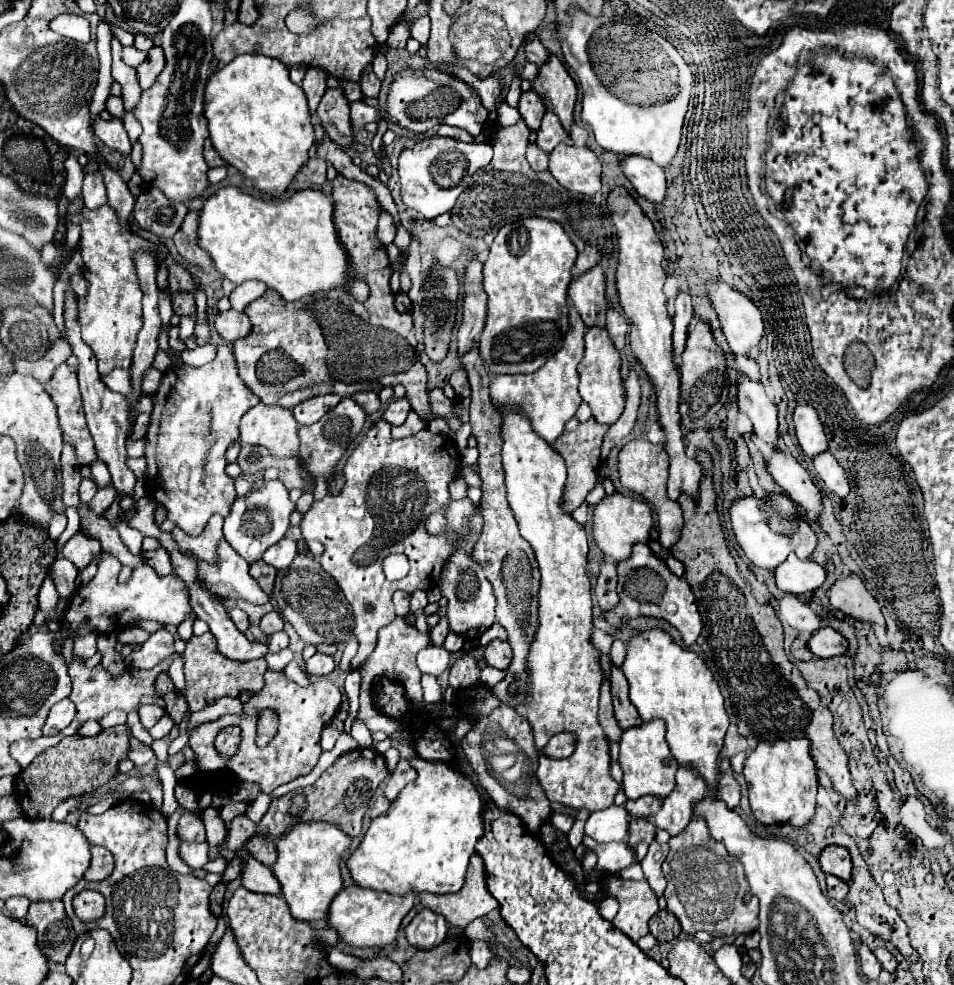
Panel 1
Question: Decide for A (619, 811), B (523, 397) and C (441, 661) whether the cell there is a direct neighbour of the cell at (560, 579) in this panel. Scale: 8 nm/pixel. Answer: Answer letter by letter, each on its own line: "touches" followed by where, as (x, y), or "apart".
A: touches (602, 808)
B: touches (529, 419)
C: apart

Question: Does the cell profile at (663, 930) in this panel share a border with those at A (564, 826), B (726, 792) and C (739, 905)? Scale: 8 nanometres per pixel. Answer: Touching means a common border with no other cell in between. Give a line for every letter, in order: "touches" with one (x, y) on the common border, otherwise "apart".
A: apart
B: apart
C: touches (676, 918)

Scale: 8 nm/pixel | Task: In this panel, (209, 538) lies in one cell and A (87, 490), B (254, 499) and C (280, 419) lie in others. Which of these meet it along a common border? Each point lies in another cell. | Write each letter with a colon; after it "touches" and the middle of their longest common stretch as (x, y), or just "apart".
A: apart
B: touches (222, 528)
C: apart

